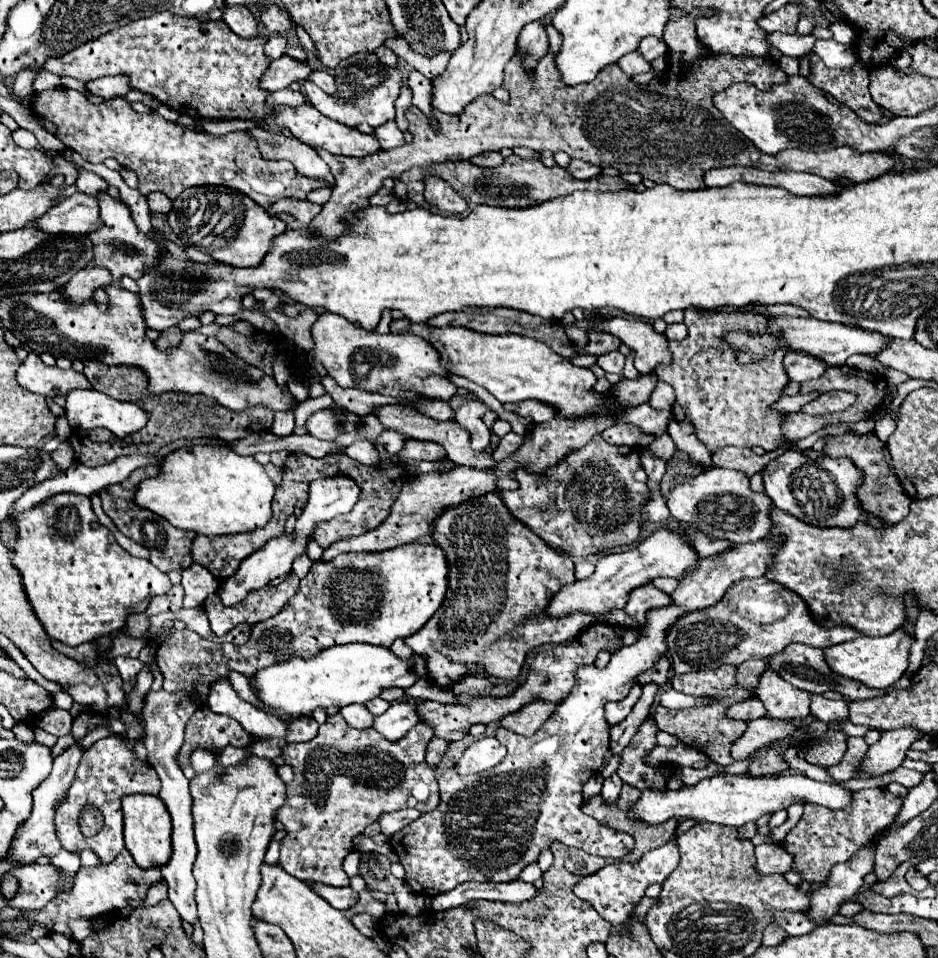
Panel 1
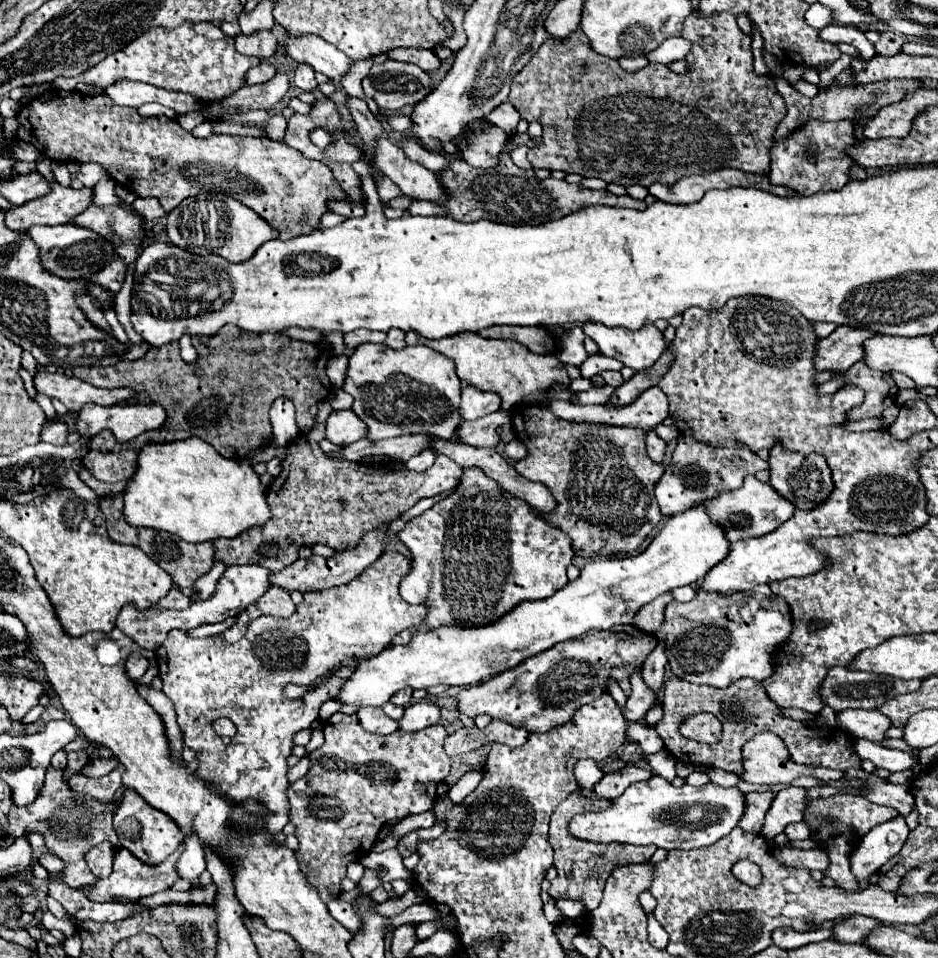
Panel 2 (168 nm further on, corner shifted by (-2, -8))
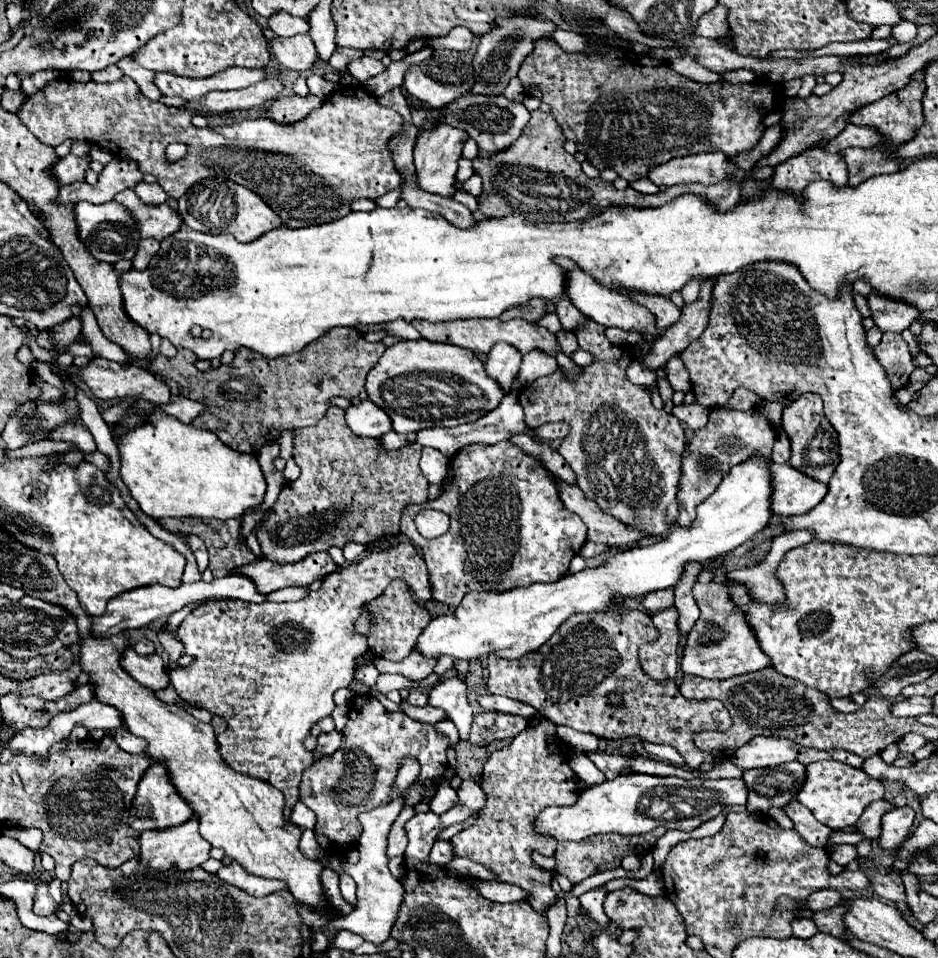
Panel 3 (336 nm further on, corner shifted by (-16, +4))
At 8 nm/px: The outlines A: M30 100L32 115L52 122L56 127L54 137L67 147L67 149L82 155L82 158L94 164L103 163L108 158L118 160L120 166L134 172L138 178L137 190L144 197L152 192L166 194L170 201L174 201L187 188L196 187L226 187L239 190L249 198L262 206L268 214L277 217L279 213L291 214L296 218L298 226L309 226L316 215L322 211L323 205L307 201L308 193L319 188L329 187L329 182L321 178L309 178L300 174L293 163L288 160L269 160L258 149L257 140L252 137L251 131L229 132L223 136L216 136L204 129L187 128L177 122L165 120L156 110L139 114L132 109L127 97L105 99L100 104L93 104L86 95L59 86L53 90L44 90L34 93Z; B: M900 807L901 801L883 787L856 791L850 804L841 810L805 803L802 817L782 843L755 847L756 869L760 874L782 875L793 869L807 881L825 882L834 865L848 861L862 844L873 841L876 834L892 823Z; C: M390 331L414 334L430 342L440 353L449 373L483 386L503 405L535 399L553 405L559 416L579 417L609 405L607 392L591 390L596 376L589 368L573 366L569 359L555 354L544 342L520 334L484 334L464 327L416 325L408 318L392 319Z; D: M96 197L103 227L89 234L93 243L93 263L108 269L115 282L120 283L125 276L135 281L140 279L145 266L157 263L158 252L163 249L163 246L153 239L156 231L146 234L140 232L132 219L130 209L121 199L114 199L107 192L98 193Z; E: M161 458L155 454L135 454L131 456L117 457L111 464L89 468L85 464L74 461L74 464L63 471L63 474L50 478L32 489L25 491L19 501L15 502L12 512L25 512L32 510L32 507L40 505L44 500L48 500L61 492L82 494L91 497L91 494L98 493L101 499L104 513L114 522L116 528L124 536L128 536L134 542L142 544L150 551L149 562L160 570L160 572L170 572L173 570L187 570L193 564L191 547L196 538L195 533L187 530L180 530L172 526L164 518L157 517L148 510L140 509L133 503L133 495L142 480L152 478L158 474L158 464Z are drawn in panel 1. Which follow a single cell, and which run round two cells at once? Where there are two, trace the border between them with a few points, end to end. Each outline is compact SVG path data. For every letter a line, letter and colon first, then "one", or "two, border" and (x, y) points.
A: two, border (306, 201), (283, 197), (267, 210)
B: two, border (782, 843), (781, 845), (794, 859), (793, 868)
C: one
D: one
E: two, border (156, 465), (141, 465), (121, 481), (106, 485), (98, 492)

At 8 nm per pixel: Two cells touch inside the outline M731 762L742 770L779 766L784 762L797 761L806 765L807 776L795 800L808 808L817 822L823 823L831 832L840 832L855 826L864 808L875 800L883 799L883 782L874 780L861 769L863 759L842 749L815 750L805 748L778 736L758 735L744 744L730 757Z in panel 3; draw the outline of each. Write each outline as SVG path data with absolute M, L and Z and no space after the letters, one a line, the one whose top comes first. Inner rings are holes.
M758 735L744 744L730 757L731 762L742 770L779 766L784 762L797 761L804 765L819 760L837 760L853 768L861 768L863 759L842 749L815 750L805 748L778 736Z
M819 760L806 765L807 776L803 787L795 800L808 808L817 822L823 823L831 832L840 832L849 826L855 826L862 816L864 808L875 800L883 799L883 782L874 780L861 768L853 768L837 760Z

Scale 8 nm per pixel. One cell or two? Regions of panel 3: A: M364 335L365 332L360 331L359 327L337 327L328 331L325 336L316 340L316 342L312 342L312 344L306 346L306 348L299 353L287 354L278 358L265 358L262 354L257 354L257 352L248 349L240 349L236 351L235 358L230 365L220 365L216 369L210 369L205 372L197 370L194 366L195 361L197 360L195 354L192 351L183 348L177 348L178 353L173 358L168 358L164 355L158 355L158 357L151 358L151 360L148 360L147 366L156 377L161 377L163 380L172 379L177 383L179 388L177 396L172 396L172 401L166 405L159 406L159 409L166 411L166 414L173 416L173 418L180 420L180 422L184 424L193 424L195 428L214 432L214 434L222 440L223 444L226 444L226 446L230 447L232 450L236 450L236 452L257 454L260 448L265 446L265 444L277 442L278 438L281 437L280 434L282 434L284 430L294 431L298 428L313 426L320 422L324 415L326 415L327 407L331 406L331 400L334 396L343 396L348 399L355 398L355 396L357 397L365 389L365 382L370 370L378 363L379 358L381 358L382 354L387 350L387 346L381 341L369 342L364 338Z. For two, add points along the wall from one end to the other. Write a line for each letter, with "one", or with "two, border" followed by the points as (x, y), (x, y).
A: two, border (178, 394), (199, 400), (206, 407), (204, 412), (193, 423)

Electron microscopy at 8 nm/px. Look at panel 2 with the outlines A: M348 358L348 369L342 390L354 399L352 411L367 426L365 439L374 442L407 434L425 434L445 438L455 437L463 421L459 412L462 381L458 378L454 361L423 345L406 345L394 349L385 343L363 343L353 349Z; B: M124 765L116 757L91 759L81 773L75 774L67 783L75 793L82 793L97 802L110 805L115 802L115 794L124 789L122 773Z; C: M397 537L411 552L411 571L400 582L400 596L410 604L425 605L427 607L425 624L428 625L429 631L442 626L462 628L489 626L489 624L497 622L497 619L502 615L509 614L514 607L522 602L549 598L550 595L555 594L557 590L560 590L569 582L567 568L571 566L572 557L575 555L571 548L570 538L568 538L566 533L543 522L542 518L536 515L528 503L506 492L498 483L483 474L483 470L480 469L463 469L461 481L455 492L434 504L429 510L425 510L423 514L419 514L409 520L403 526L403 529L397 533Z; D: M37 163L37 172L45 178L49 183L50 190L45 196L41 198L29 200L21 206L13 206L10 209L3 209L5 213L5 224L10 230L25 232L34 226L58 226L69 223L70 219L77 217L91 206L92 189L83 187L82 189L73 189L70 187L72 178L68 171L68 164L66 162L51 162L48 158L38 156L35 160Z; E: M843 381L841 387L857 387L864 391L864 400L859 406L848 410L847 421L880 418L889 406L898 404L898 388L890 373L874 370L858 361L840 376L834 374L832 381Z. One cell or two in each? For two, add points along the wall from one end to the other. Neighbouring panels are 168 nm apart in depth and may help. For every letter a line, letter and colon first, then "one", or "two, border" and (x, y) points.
A: one
B: two, border (119, 764), (107, 773), (100, 775), (81, 773)
C: one
D: two, border (51, 169), (54, 178), (60, 184), (69, 187)
E: one

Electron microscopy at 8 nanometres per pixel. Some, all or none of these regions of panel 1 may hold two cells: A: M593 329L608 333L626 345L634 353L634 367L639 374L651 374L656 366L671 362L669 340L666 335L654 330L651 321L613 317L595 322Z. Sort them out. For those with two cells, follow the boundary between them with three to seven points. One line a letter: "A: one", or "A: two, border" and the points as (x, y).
A: one

